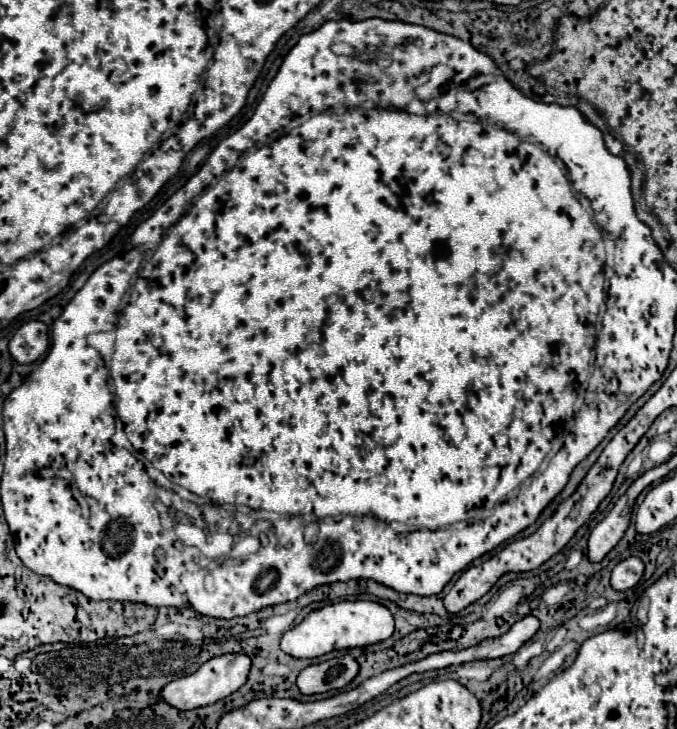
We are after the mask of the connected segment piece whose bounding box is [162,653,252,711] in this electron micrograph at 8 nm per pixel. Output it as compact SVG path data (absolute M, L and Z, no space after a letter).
M224 653L224 655L208 659L196 673L168 683L162 689L162 697L168 703L172 703L172 707L182 709L182 711L198 709L198 707L216 703L216 701L232 695L234 691L238 691L246 683L250 669L252 669L252 659L248 655L244 655L244 653Z

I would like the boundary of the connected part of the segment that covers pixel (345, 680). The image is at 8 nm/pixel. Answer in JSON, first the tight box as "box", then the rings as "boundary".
{"box":[296,655,358,695],"boundary":[[[342,655],[306,667],[298,675],[296,683],[304,695],[326,693],[332,689],[346,687],[358,675],[358,671],[358,661],[352,655]]]}

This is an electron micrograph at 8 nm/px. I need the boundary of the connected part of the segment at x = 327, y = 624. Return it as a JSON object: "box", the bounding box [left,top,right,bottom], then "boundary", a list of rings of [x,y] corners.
{"box":[282,601,394,659],"boundary":[[[340,601],[332,605],[324,605],[314,609],[306,615],[302,623],[292,627],[282,637],[282,651],[292,657],[312,659],[326,655],[334,649],[350,649],[350,647],[366,647],[378,641],[384,641],[394,631],[394,617],[392,613],[376,601]]]}

